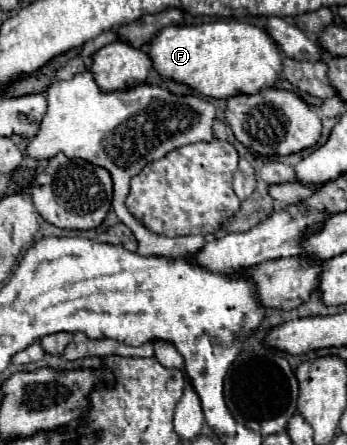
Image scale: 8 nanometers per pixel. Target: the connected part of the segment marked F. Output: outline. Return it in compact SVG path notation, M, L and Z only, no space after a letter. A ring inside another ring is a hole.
M218 19L202 25L166 26L146 46L152 68L164 80L190 86L202 96L230 98L272 86L282 72L282 52L272 38L245 20Z

